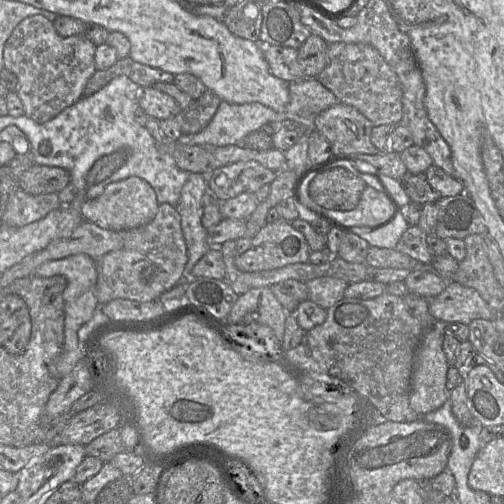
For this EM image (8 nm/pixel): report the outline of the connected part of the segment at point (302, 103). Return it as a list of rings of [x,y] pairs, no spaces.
[[[317,78],[289,82],[289,101],[285,108],[285,118],[300,122],[309,132],[316,131],[316,116],[338,102],[334,93]]]

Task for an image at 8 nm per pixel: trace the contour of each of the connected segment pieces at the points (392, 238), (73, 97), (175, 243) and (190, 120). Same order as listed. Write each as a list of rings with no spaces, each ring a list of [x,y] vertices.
[[[399,212],[387,225],[378,229],[372,227],[355,226],[352,232],[366,240],[371,246],[394,249],[409,225]]]
[[[34,15],[22,20],[4,46],[3,61],[4,68],[18,78],[17,94],[24,106],[24,115],[37,123],[45,123],[80,100],[88,80],[97,71],[94,61],[95,51],[96,46],[85,35],[59,36],[53,22],[44,16]]]
[[[159,204],[155,218],[148,224],[121,231],[123,246],[103,255],[98,262],[96,296],[99,304],[114,299],[148,302],[185,280],[188,249],[175,206]]]
[[[206,90],[203,95],[186,110],[176,116],[183,135],[194,135],[204,130],[215,116],[221,99],[212,91]]]

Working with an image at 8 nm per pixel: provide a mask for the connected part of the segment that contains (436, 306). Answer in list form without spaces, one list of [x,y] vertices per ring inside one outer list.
[[[448,281],[445,289],[429,300],[431,315],[439,324],[463,323],[475,319],[494,319],[494,312],[473,288]]]

